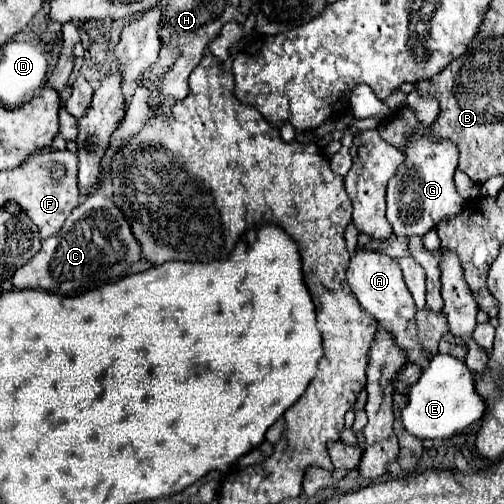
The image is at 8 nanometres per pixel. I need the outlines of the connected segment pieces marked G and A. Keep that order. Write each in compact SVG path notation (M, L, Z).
M412 90L407 95L407 104L410 104L410 108L414 108L414 112L418 114L420 124L416 136L408 144L404 164L398 168L396 176L388 182L386 218L392 224L396 236L424 236L438 222L458 216L466 200L458 196L452 180L458 164L458 148L450 140L434 142L426 136L430 124L438 116L438 102L434 98L422 98L418 96L416 90Z
M356 252L350 258L350 266L346 272L346 280L358 298L364 312L376 318L376 322L392 334L398 348L402 348L408 356L410 364L416 364L420 368L426 368L428 364L428 352L422 348L418 338L418 326L416 326L416 304L410 296L410 290L406 288L406 282L402 280L402 270L396 264L394 258L378 252Z

